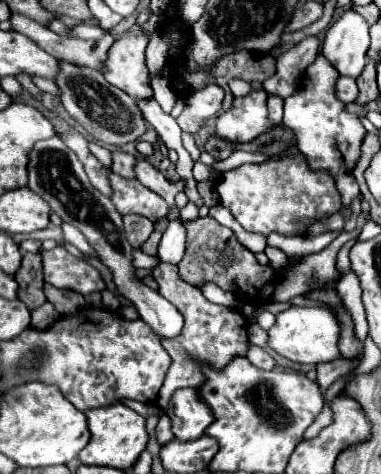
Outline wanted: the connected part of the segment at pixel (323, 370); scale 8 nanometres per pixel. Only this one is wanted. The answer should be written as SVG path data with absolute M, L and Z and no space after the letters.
M334 359L328 363L320 363L316 365L316 373L318 373L318 385L324 391L326 387L330 387L340 375L346 375L348 371L352 371L354 367L358 367L360 361L352 361L352 359Z

